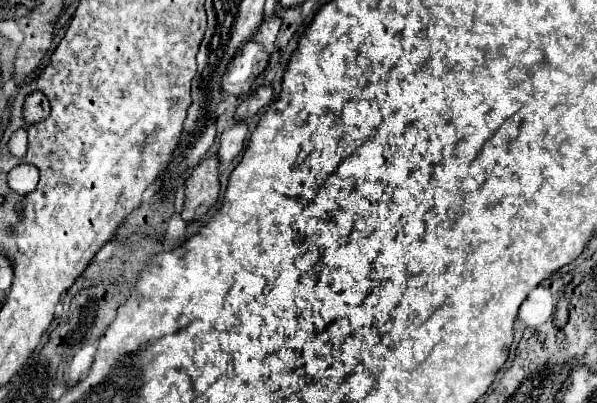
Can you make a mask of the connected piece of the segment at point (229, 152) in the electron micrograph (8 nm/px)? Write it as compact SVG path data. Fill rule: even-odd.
M232 121L232 127L224 129L222 137L220 137L220 151L218 151L218 157L222 163L228 163L232 161L244 147L244 139L246 139L246 133L248 133L248 125L246 121Z

